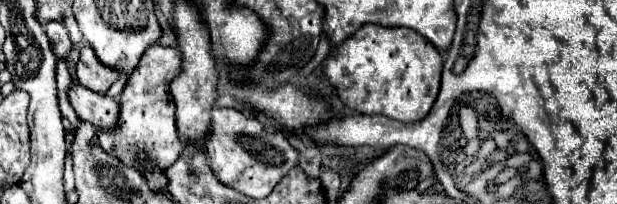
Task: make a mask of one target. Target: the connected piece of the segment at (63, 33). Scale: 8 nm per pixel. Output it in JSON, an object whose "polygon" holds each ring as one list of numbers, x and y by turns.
{"polygon":[[47,22,45,28,47,28,47,36,49,36,49,40,51,40,51,46,53,46,55,54,57,54,59,58,65,58,65,56,69,54,71,46,73,46,65,24,63,24,63,22]]}

